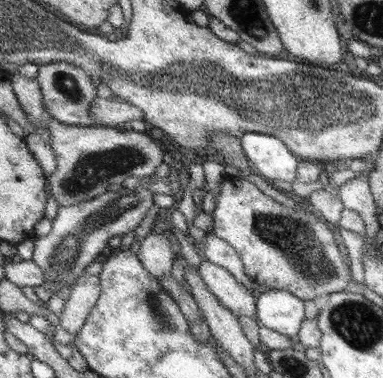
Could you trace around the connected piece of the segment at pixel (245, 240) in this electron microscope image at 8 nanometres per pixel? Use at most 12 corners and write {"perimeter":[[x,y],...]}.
{"perimeter":[[252,181],[219,184],[212,233],[257,287],[347,290],[330,226]]}

